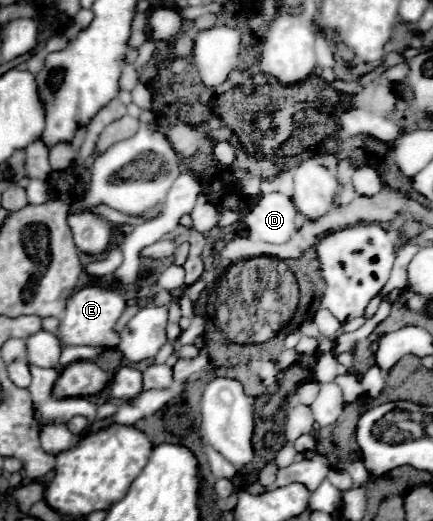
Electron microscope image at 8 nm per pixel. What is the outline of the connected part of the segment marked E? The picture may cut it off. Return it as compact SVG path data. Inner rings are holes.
M86 285L84 289L76 291L68 303L64 317L60 319L58 337L64 345L110 345L114 347L120 341L120 335L114 333L114 323L124 313L126 301L122 299L122 291L116 287L102 287L100 285Z

